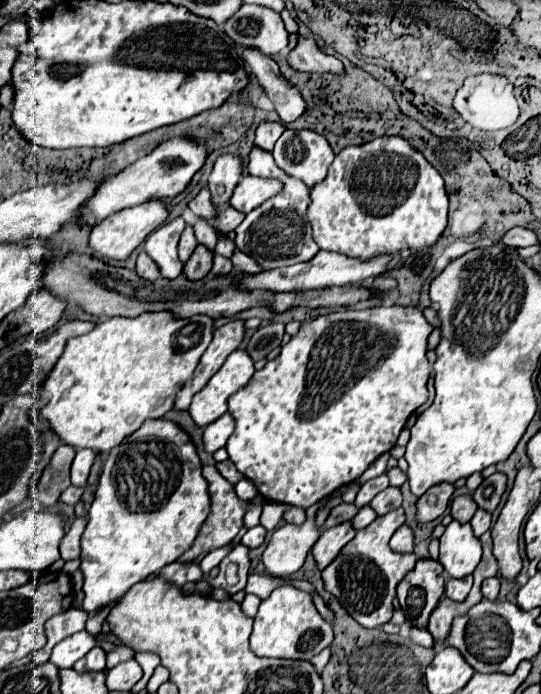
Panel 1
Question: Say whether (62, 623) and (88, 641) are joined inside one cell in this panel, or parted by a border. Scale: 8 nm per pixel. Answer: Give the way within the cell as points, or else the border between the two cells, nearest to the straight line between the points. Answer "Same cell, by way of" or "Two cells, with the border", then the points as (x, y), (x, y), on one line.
Two cells, with the border (50, 660), (52, 649), (60, 641), (85, 630)

